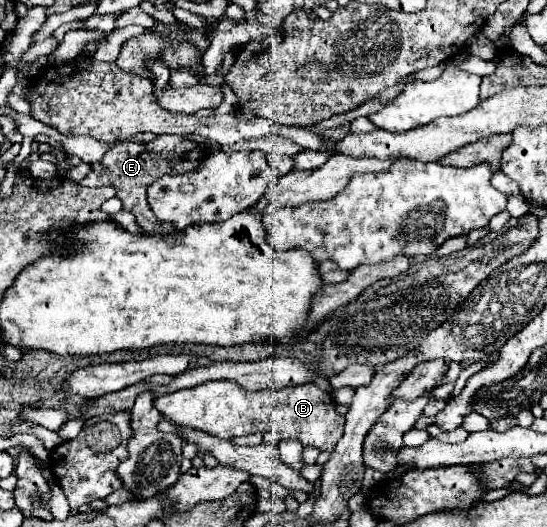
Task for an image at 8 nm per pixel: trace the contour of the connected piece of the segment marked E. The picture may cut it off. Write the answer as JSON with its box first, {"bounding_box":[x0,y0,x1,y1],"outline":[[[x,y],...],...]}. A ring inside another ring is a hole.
{"bounding_box":[80,136,208,232],"outline":[[[158,136],[156,140],[148,144],[136,144],[136,142],[124,142],[116,144],[112,150],[104,154],[104,158],[96,164],[92,164],[92,172],[80,180],[84,186],[114,186],[116,196],[124,202],[124,208],[132,210],[136,214],[138,226],[142,226],[148,232],[170,232],[174,226],[162,226],[156,222],[148,202],[146,202],[146,188],[154,180],[158,180],[162,174],[184,174],[190,170],[196,170],[202,158],[208,156],[208,148],[202,142],[190,142],[184,136]]]}

